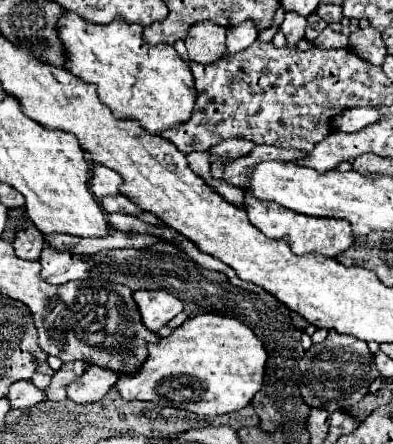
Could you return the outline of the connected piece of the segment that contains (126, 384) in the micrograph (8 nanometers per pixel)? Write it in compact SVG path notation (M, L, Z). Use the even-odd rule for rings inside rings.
M208 312L208 314L188 318L182 326L174 328L170 336L160 338L160 342L156 344L150 344L148 358L138 368L138 372L120 374L114 388L124 400L140 400L140 402L152 402L152 404L158 404L162 400L162 406L186 408L202 418L204 416L212 418L212 416L236 412L250 404L252 396L262 388L264 364L266 364L266 350L246 324L222 314Z

